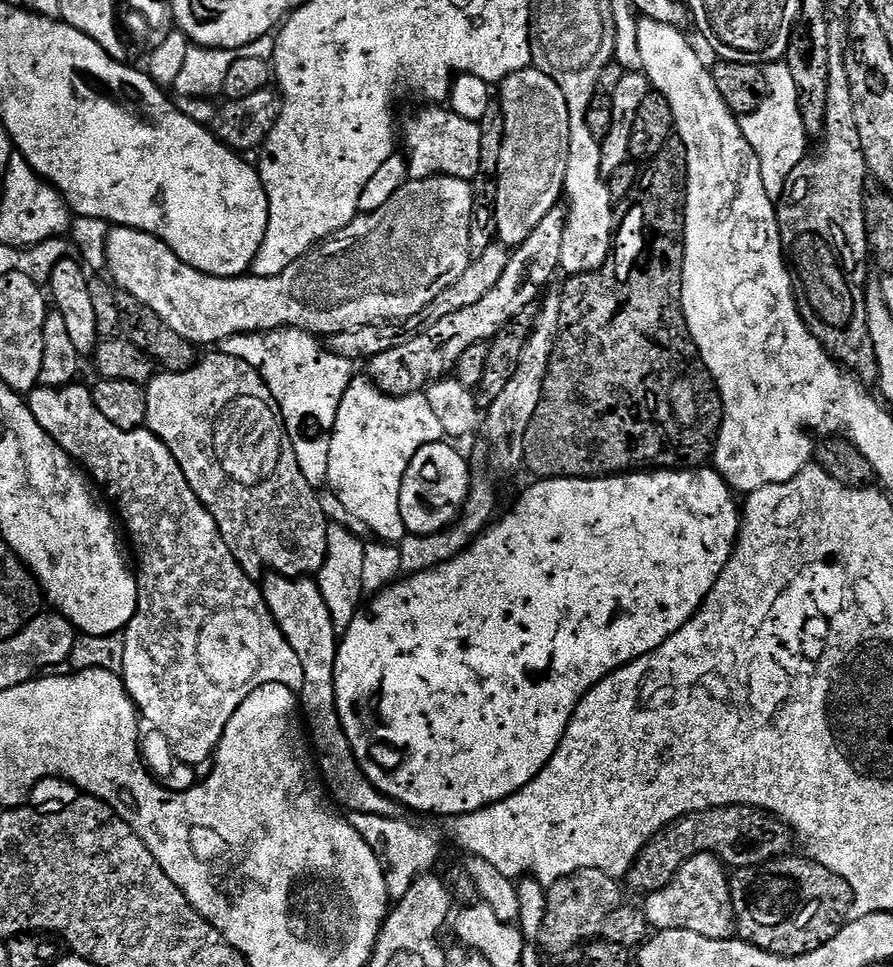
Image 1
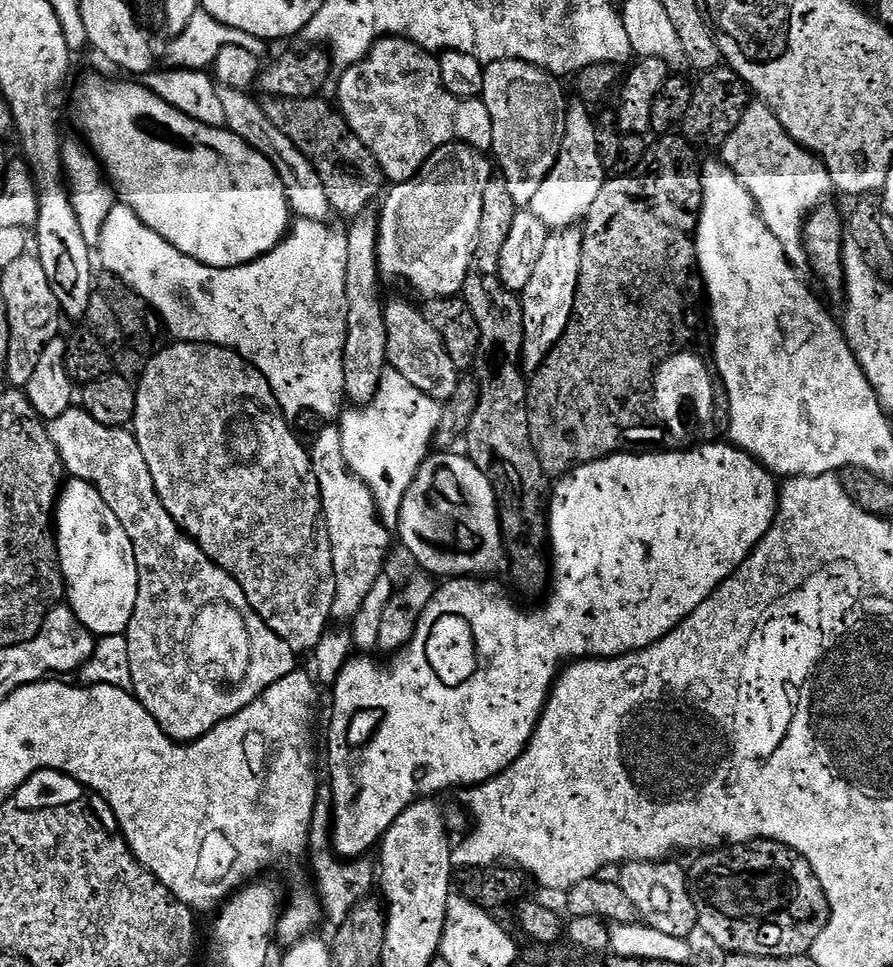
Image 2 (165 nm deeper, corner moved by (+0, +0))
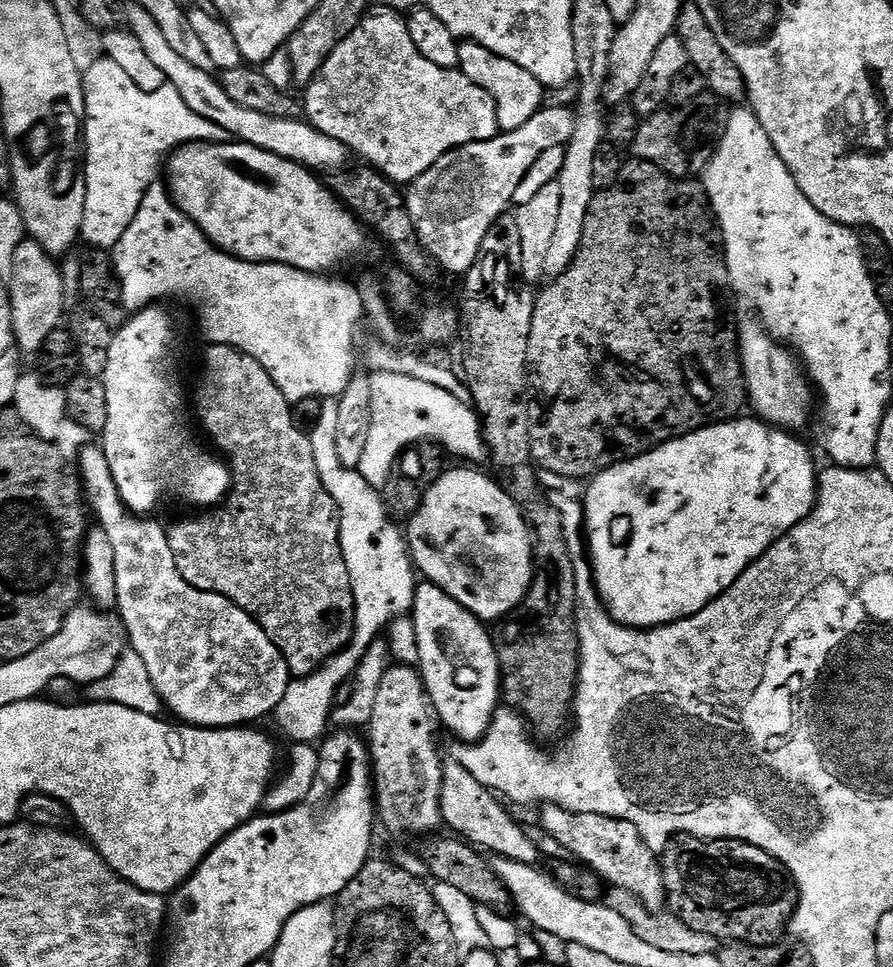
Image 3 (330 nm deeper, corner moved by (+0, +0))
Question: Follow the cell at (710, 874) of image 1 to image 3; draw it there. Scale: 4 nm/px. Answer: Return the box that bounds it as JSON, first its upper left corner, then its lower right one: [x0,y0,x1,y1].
[538,804,668,912]

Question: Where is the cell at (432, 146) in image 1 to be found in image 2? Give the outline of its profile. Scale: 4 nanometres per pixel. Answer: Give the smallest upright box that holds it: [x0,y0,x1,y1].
[335,36,494,184]

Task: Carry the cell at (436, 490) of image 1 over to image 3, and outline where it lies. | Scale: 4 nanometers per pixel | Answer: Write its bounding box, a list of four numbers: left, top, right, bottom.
[406,466,532,622]

